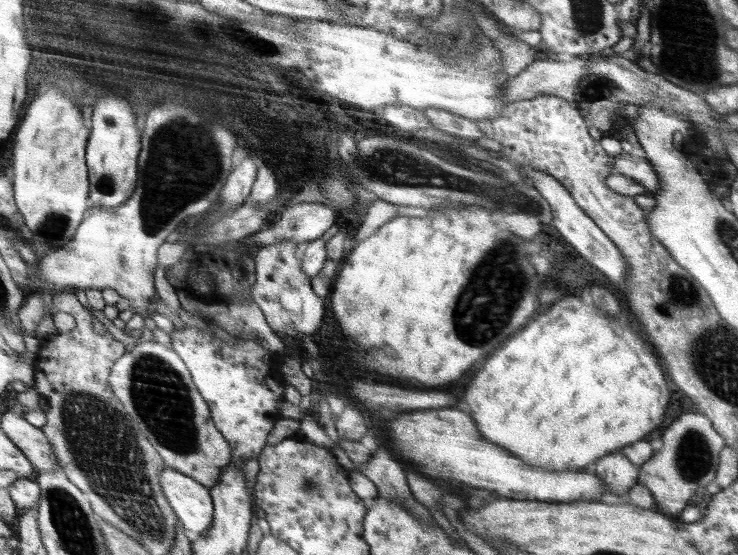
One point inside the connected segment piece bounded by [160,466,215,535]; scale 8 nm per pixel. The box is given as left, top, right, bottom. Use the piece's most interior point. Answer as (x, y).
(191, 499)

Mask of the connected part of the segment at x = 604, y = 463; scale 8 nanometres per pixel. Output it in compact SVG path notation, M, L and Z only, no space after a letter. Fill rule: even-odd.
M614 452L614 454L608 454L608 458L600 458L600 462L596 462L594 473L608 487L616 488L616 492L628 492L636 485L639 469L624 454Z

